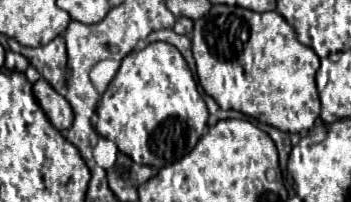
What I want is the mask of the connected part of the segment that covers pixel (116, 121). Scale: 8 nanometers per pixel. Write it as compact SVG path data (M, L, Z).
M151 42L143 50L131 52L123 58L119 72L101 96L101 108L97 110L97 116L99 136L113 140L117 148L133 162L147 164L151 168L163 168L187 156L201 138L203 124L207 128L207 106L197 90L193 74L181 52L167 42Z

